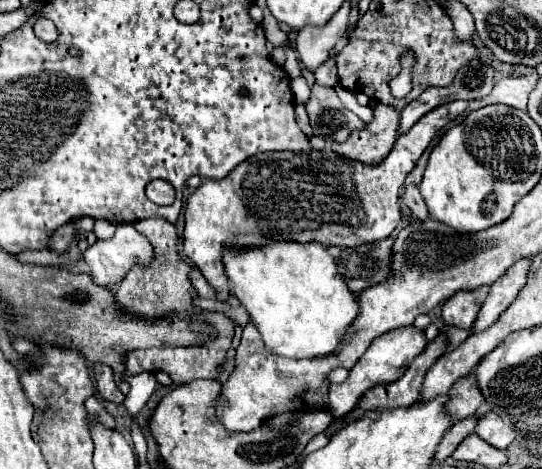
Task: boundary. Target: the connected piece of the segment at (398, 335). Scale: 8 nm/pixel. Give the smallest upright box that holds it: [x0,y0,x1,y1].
[328,326,426,418]

